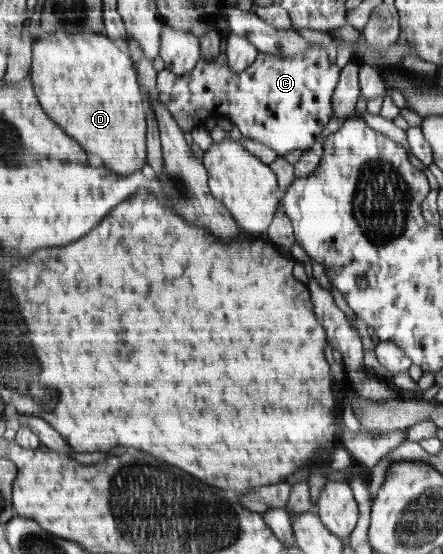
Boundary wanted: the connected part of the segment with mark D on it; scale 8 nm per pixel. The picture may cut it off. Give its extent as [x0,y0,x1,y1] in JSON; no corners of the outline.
[30,31,147,176]

